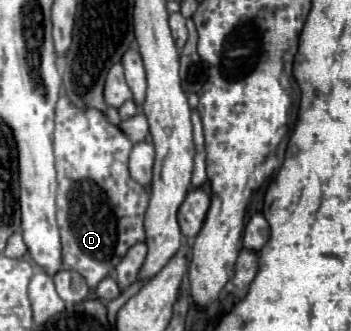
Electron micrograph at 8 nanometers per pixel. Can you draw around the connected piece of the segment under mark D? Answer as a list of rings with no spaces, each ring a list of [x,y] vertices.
[[[62,96],[56,106],[56,130],[54,130],[54,156],[58,172],[58,226],[62,238],[62,266],[80,272],[86,278],[90,290],[106,278],[136,242],[144,242],[144,214],[148,208],[148,192],[128,174],[128,156],[132,142],[124,132],[112,126],[102,112],[80,110],[68,104]]]

